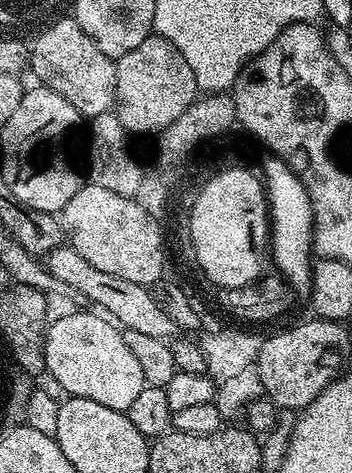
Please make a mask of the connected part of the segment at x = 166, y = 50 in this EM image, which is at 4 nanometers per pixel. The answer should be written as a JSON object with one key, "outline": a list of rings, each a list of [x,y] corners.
{"outline":[[[155,32],[149,34],[146,40],[142,40],[142,44],[138,44],[138,48],[133,48],[131,52],[126,52],[126,56],[115,59],[115,63],[116,104],[114,113],[118,116],[118,120],[122,120],[128,133],[133,136],[159,135],[160,131],[174,124],[178,116],[182,116],[182,112],[186,112],[186,108],[190,108],[190,104],[198,97],[198,87],[190,64],[186,64],[182,52],[178,52],[178,48],[174,48],[174,44],[170,44],[170,40],[166,40],[161,34]]]}

